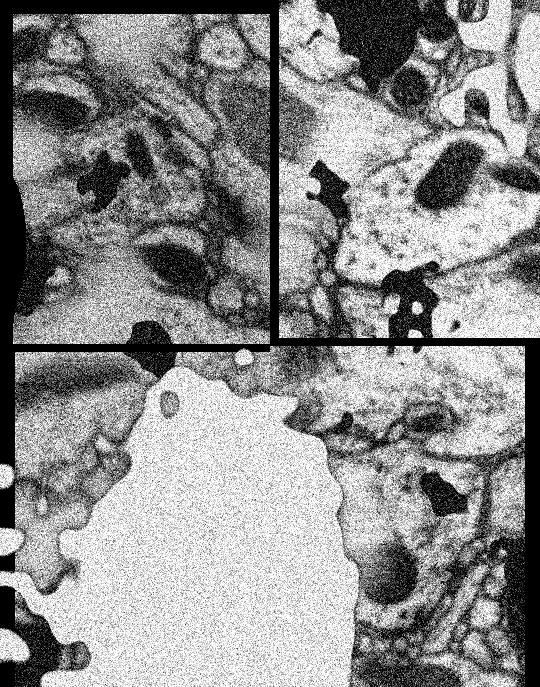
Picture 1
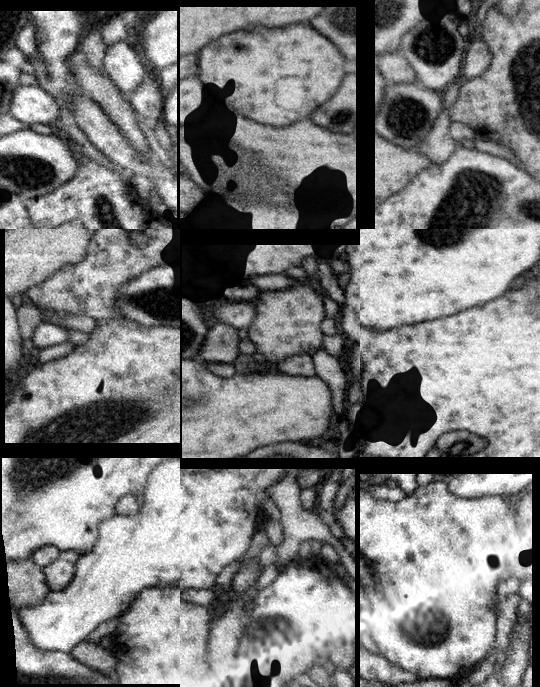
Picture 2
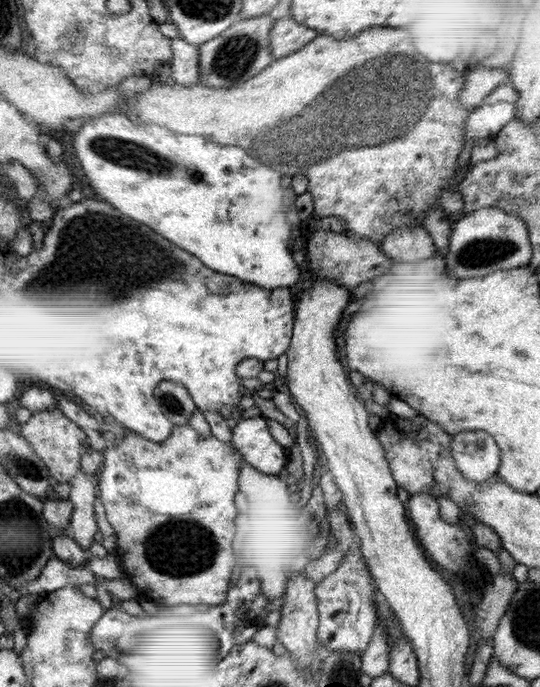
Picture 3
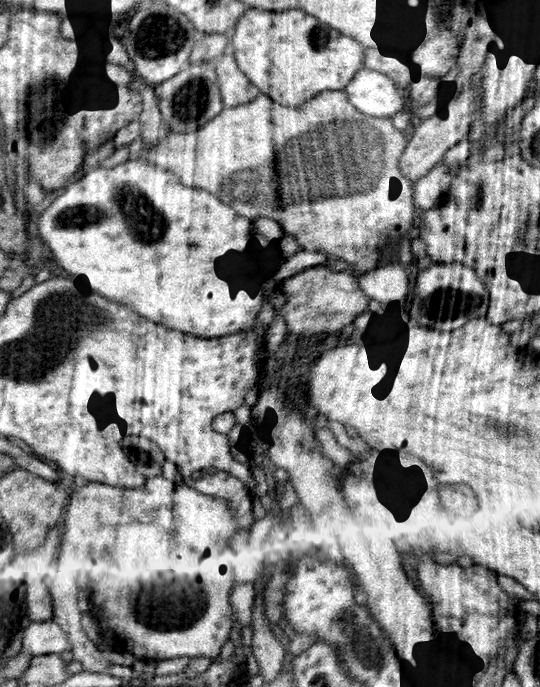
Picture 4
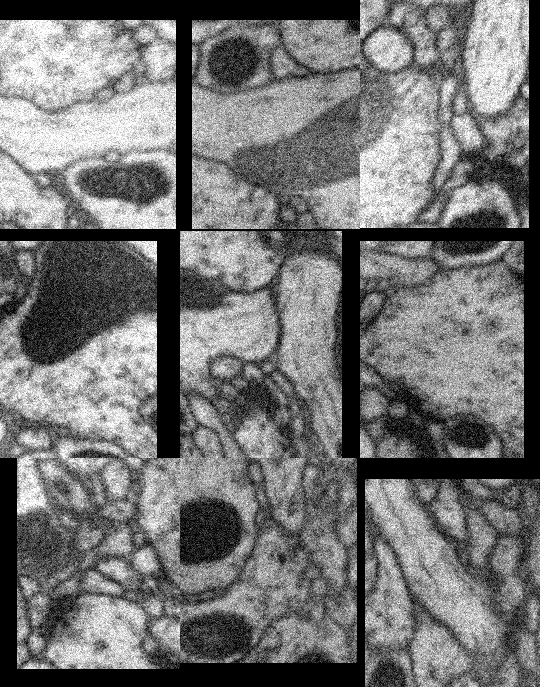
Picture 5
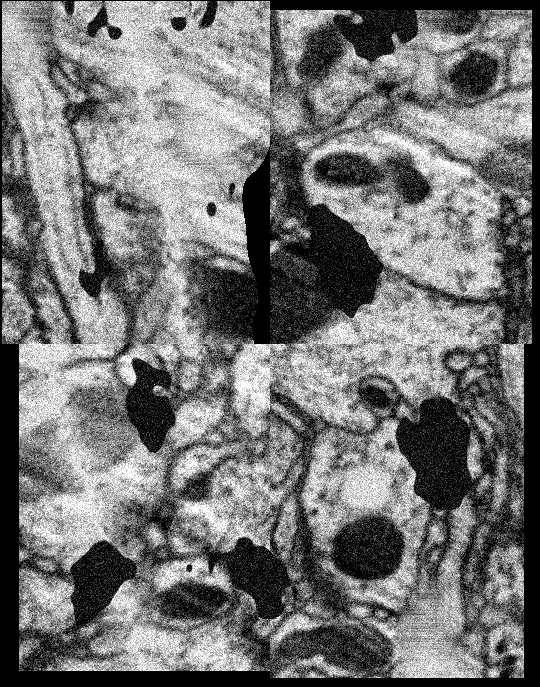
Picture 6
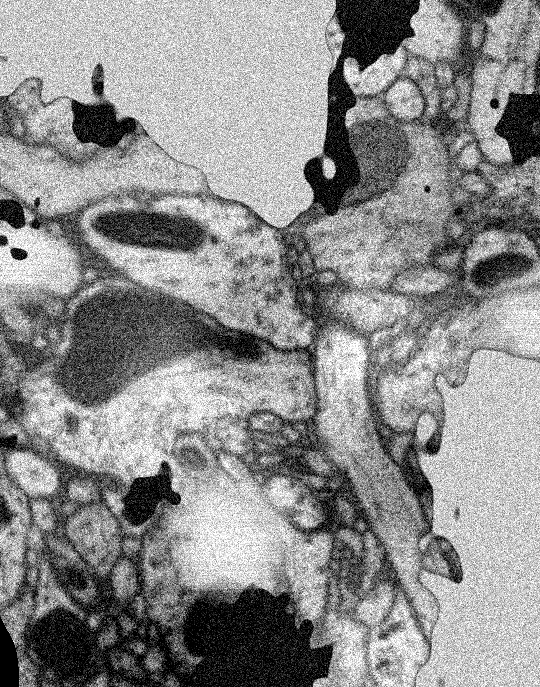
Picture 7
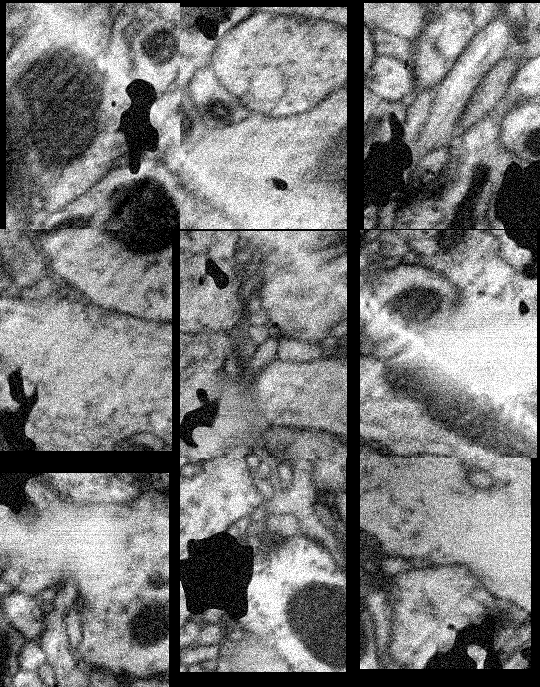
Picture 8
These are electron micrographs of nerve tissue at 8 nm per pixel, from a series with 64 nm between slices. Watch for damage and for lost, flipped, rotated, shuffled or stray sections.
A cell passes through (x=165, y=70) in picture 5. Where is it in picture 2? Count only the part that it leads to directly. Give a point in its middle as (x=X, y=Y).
(x=439, y=145)

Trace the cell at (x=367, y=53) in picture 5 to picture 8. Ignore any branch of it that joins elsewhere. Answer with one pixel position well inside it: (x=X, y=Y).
(x=390, y=79)

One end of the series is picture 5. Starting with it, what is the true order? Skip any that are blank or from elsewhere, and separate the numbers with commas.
5, 7, 3, 6, 4, 1, 2, 8

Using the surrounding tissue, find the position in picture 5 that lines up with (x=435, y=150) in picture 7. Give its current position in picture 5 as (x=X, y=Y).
(x=423, y=96)

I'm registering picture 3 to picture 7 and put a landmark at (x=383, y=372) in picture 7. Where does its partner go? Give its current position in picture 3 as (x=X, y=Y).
(x=361, y=319)

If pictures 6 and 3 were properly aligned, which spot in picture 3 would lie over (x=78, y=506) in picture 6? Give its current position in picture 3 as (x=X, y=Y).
(x=363, y=162)

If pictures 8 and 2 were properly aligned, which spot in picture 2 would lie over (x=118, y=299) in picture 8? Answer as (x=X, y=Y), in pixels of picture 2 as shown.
(x=475, y=295)

